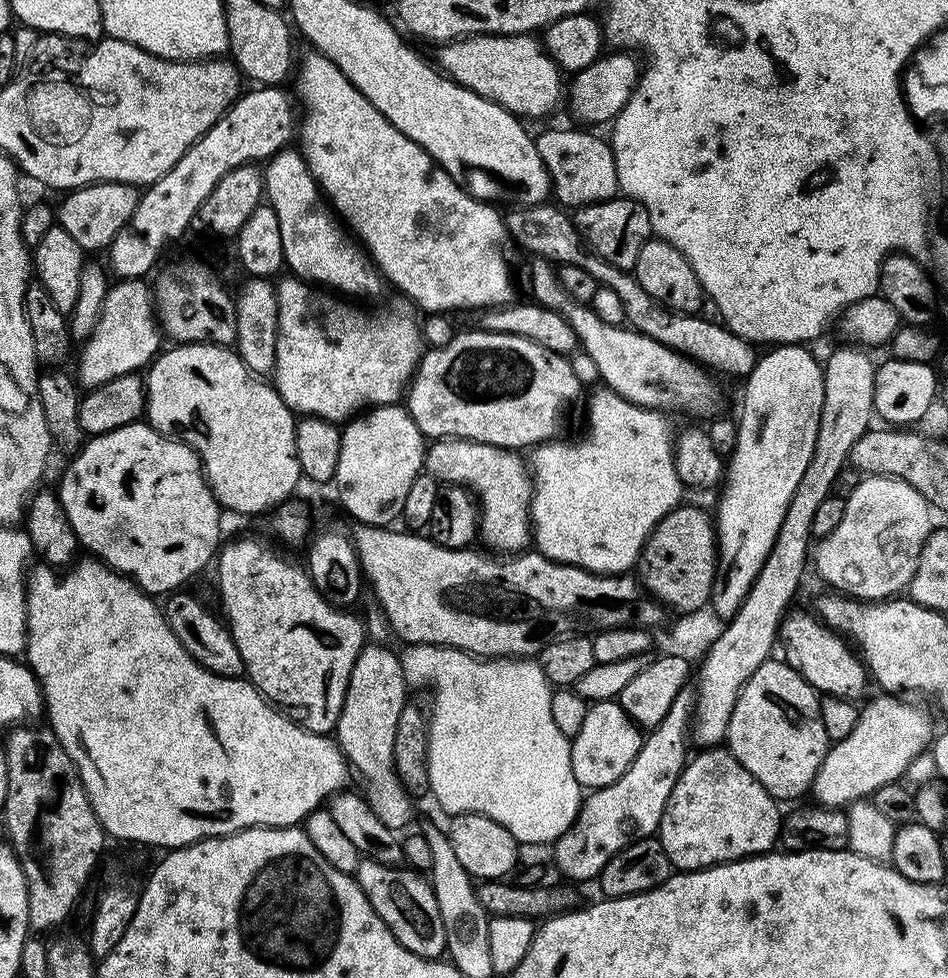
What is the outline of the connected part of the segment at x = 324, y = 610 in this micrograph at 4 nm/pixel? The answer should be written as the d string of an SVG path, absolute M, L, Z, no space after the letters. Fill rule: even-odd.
M232 540L219 549L218 559L215 561L216 584L220 587L220 604L224 607L222 611L223 619L228 625L228 631L234 638L234 646L238 646L238 654L242 654L244 663L244 676L248 683L254 684L256 689L264 695L279 711L283 712L288 719L293 720L295 724L305 728L308 732L318 732L328 734L336 727L340 712L343 710L343 702L347 694L347 684L350 682L350 674L354 668L355 659L359 652L366 645L366 624L363 619L359 620L354 611L336 608L319 593L319 590L312 584L312 580L303 567L291 564L280 552L275 552L268 544L263 544L260 540Z

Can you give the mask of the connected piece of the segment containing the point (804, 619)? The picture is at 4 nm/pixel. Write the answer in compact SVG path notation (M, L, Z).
M789 611L780 622L779 643L784 644L782 659L789 664L817 693L827 697L859 700L870 682L869 673L863 661L844 644L845 639L826 627L815 615Z

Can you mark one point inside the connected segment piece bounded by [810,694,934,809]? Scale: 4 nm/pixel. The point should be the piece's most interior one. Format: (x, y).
(890, 732)

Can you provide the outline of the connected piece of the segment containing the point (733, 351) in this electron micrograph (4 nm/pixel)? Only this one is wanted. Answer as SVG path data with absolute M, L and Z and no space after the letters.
M595 252L588 258L588 274L594 278L597 285L617 291L618 298L622 300L622 306L626 312L644 310L652 313L649 319L633 321L632 326L636 331L654 338L655 341L687 356L695 363L706 364L704 366L709 369L714 368L732 376L740 376L739 378L747 377L753 369L758 354L752 342L734 335L725 325L700 318L701 315L698 314L676 313L672 309L665 308L659 301L653 299L648 291L644 290L633 273L615 267Z

